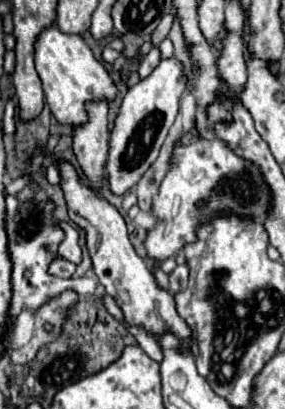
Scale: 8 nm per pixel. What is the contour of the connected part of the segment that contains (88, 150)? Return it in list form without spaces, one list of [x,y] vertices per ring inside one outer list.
[[[87,101],[85,103],[87,121],[75,127],[73,133],[73,153],[87,175],[93,189],[101,185],[101,173],[107,159],[107,141],[109,141],[109,129],[107,129],[107,113],[109,105],[107,101]]]

